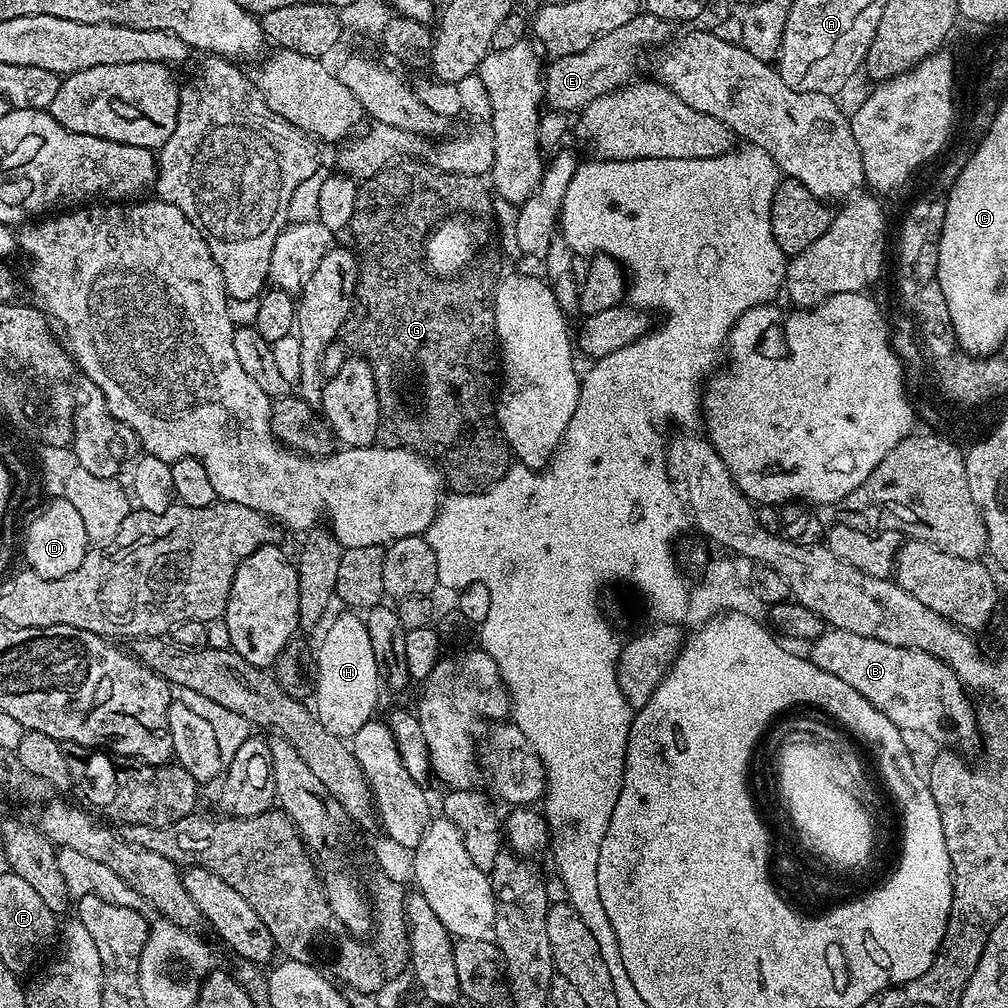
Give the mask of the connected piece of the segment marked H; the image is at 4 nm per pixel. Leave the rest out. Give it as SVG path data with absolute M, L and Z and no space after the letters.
M344 610L325 632L314 658L314 714L318 721L343 740L350 740L375 715L380 687L377 660L363 617Z

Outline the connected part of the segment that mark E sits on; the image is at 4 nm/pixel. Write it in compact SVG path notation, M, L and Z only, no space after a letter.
M644 10L630 18L630 22L626 22L624 26L601 34L580 52L555 57L551 61L552 65L548 64L546 68L544 95L547 107L567 114L576 114L587 104L594 102L594 98L624 87L635 77L632 75L640 64L640 55L643 54L644 47L655 40L667 41L668 28L669 21Z

